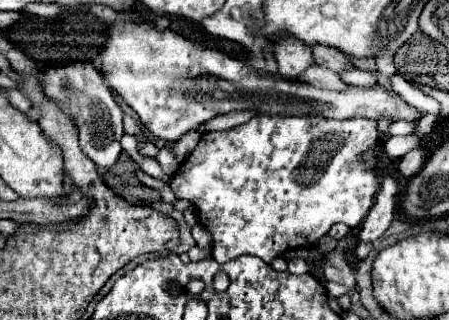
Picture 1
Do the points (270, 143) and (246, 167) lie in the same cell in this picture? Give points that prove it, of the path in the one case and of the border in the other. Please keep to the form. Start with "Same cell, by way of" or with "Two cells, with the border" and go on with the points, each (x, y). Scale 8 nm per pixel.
Same cell, by way of (250, 147)

